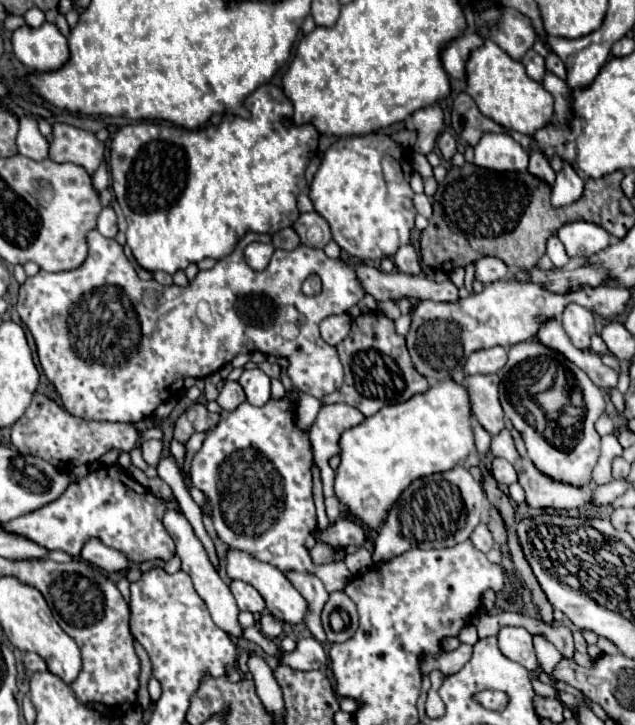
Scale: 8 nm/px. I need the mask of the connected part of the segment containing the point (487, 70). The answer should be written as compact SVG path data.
M484 37L484 43L470 53L470 59L466 63L466 83L466 93L476 101L478 109L506 129L532 135L554 117L552 95L538 81L526 75L526 69L520 61L512 59L488 37Z

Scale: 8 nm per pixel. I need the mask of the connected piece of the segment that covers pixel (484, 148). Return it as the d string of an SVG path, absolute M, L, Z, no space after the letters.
M506 133L484 135L474 147L474 163L490 171L518 171L524 173L528 167L528 151L522 149Z

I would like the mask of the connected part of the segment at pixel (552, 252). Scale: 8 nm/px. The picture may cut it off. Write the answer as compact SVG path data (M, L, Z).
M552 235L552 237L548 239L548 243L546 243L546 253L548 253L550 261L552 261L556 267L566 267L568 261L570 261L570 257L566 255L566 249L564 249L562 241L560 241L556 235Z

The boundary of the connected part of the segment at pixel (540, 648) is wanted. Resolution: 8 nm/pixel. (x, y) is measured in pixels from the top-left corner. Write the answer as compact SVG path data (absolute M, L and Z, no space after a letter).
M534 635L534 651L538 657L538 665L544 673L552 675L556 665L562 661L562 653L544 637L544 635Z

